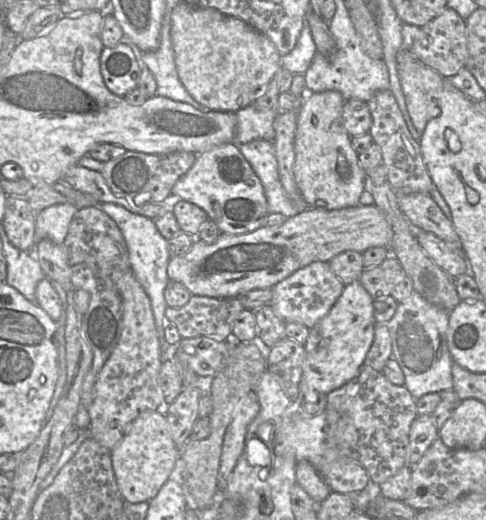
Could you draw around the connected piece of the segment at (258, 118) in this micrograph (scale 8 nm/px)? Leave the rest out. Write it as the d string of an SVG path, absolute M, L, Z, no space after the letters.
M249 105L235 112L237 127L232 143L236 145L254 140L273 141L275 136L274 120L281 112L276 108L259 110Z

